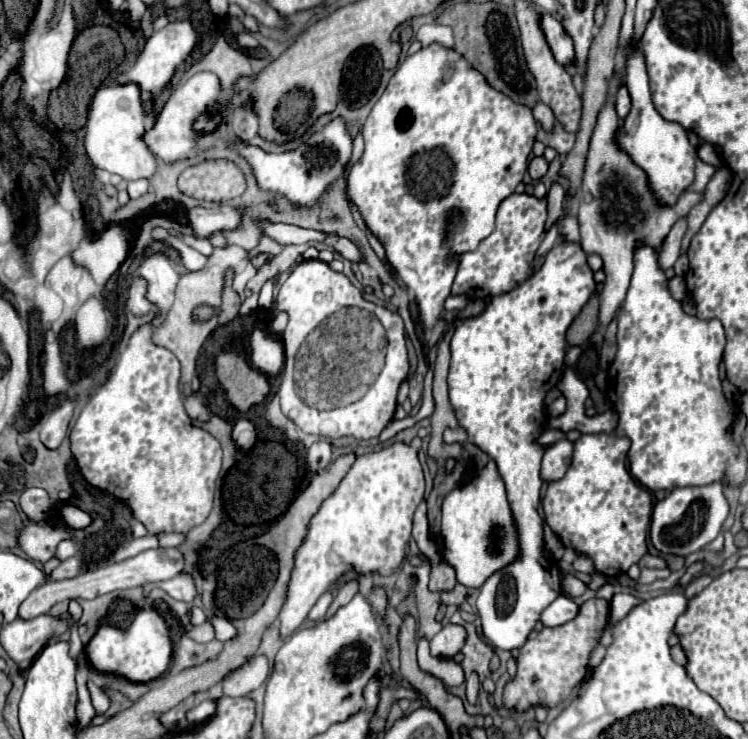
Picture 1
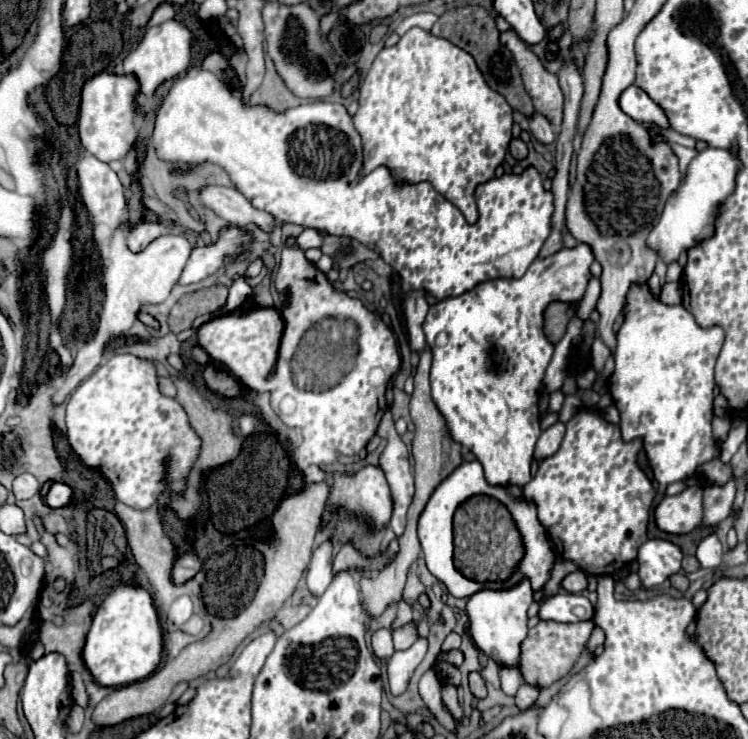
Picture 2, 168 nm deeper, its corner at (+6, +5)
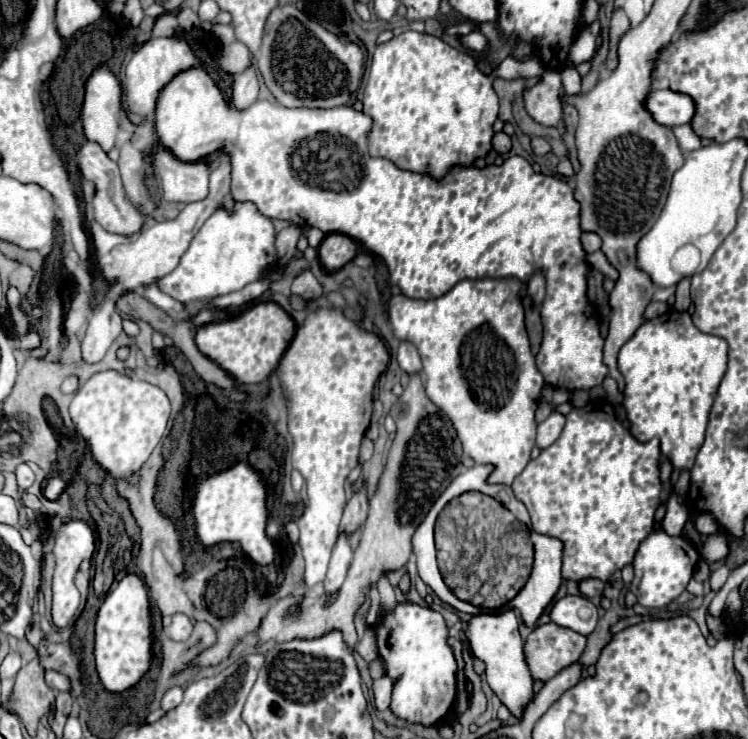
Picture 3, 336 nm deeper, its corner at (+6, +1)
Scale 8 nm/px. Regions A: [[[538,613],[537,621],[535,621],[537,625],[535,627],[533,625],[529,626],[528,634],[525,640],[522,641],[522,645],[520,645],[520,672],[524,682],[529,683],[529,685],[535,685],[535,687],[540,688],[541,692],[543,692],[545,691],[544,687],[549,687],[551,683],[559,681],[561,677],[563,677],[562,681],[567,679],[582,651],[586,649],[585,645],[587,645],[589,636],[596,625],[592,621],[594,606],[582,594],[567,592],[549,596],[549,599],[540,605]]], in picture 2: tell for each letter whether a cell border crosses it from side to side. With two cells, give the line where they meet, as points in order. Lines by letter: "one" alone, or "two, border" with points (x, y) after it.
A: two, border (537, 619), (550, 619), (570, 623), (584, 619), (591, 620)

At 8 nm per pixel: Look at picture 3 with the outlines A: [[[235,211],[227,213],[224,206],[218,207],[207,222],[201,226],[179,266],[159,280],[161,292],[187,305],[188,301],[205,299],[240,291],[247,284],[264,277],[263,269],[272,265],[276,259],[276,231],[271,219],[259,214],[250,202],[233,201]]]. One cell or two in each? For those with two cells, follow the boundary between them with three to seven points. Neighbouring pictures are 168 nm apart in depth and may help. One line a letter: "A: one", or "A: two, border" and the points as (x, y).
A: one

